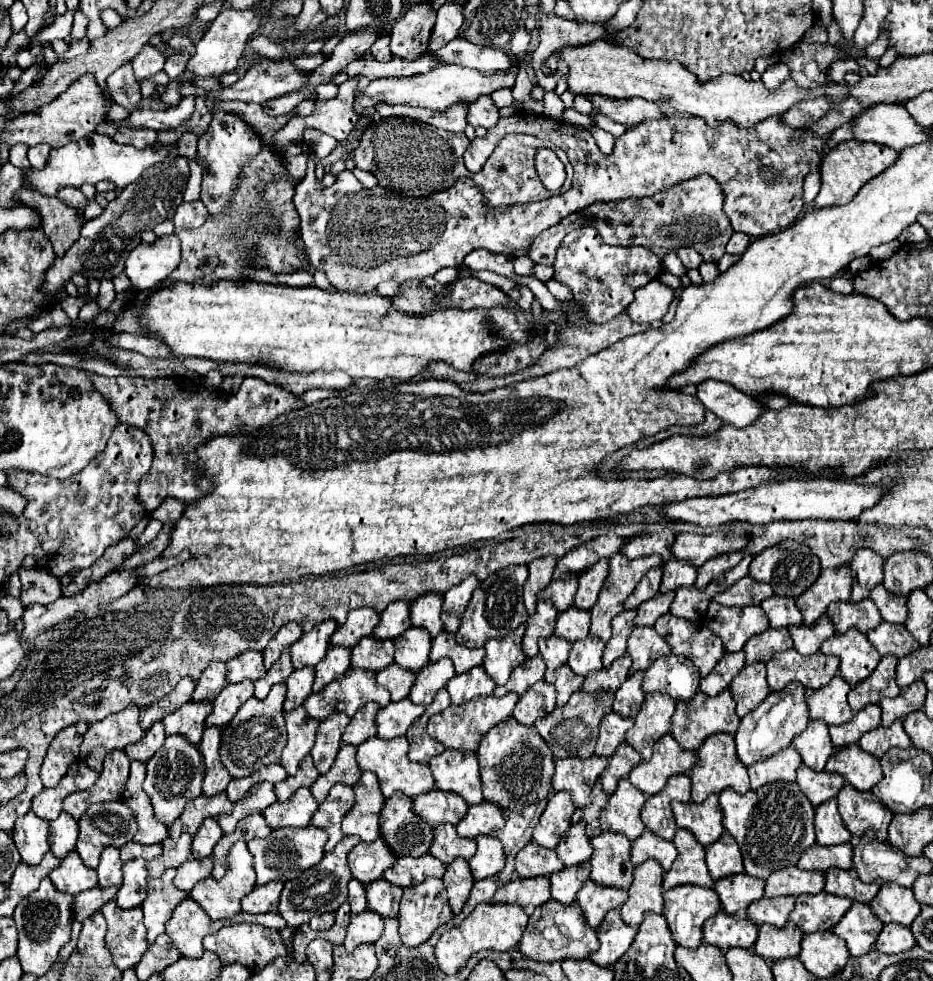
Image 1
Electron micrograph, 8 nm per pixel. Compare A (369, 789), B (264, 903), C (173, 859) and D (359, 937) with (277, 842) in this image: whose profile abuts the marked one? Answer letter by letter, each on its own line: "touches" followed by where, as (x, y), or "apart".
A: apart
B: touches (270, 881)
C: apart
D: apart

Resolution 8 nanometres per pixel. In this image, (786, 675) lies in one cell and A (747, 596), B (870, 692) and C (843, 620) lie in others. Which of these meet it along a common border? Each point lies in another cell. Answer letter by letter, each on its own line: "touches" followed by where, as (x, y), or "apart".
A: apart
B: apart
C: apart

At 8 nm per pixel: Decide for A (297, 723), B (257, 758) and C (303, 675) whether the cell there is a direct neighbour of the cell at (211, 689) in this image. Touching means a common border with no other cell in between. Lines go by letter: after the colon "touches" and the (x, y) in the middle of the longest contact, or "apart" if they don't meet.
A: apart
B: apart
C: apart

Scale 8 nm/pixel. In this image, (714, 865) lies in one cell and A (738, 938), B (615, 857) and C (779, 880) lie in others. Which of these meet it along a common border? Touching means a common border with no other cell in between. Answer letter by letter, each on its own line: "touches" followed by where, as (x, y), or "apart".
A: apart
B: apart
C: apart

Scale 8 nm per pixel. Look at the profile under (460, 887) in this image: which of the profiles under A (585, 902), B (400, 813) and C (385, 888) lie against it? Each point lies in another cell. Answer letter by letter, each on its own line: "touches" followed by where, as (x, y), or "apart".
A: apart
B: apart
C: apart

